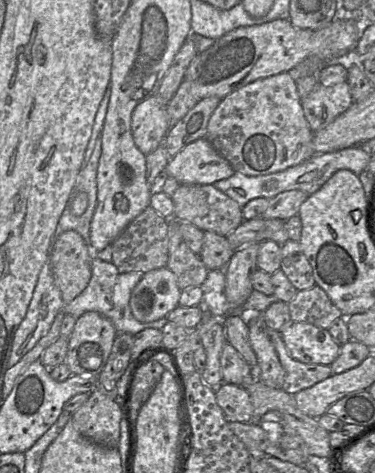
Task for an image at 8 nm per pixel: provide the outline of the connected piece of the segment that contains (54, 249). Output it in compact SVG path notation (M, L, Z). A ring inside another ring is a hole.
M74 230L61 233L57 239L54 239L54 235L51 238L49 262L55 284L59 288L65 304L76 298L89 283L91 278L91 261L93 258L96 258L91 250L81 235Z

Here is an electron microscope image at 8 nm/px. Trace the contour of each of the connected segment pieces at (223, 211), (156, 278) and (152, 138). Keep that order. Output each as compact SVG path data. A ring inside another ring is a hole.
M180 184L171 198L173 217L177 221L189 222L202 231L212 231L227 237L244 221L239 204L214 185Z
M167 267L145 272L131 292L131 313L143 323L164 318L178 306L180 293L175 275Z
M154 94L140 102L132 112L131 131L134 143L145 156L163 145L171 127L167 103Z

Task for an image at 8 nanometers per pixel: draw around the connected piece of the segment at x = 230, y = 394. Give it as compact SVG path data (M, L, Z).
M222 383L214 390L217 404L228 422L252 421L253 405L245 387Z

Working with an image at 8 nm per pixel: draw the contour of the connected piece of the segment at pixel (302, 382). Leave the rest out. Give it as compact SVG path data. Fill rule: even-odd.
M268 328L268 336L285 371L282 385L284 392L294 395L303 389L314 386L333 374L328 365L305 364L293 359L289 355L279 332Z

